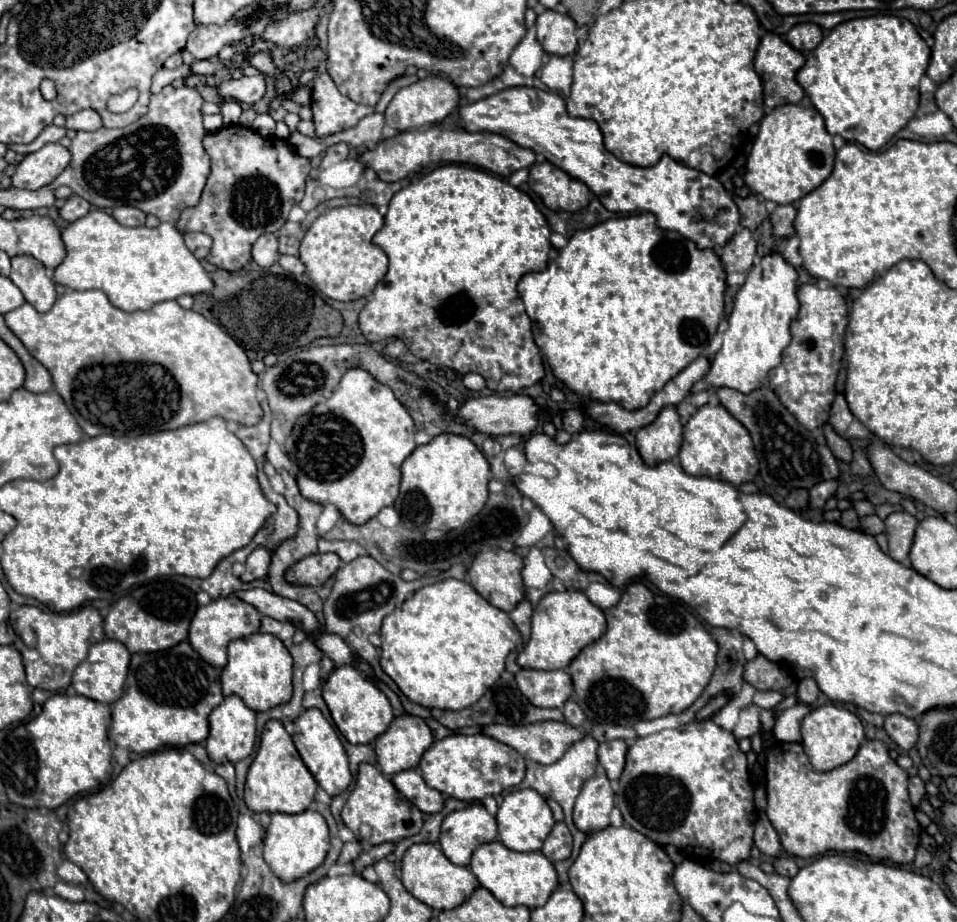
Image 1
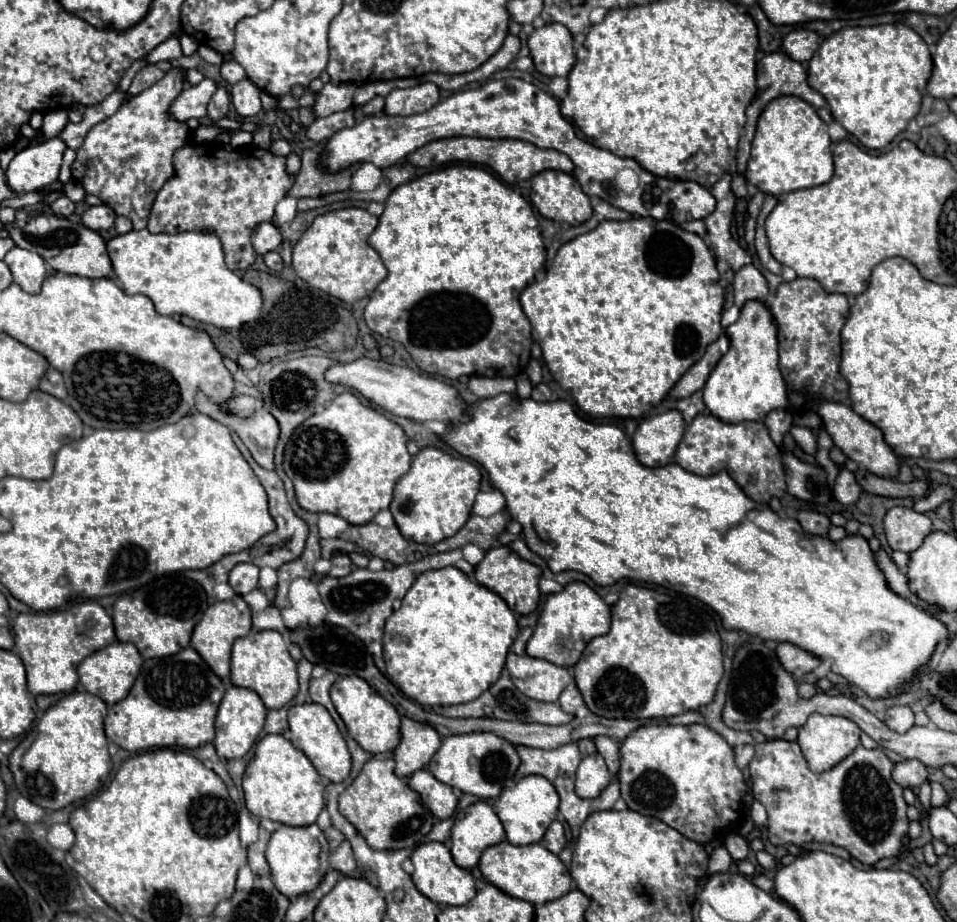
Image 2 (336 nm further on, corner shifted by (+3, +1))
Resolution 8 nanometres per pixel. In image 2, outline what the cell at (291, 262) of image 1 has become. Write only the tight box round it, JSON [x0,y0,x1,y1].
[263,251,283,271]

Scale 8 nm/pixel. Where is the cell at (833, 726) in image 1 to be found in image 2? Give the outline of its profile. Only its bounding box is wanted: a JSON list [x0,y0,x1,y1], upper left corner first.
[799,713,861,773]

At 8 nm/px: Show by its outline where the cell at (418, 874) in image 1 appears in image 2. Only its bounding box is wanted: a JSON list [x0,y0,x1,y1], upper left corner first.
[411,841,475,905]

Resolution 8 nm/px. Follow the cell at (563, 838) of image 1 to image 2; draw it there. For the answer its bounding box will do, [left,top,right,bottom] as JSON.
[541,821,565,855]

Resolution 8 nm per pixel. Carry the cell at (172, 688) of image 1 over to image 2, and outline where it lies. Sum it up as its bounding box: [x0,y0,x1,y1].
[105,647,223,751]

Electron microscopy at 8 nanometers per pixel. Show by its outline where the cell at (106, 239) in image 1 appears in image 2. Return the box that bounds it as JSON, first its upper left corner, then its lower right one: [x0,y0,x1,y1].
[107,229,261,329]

